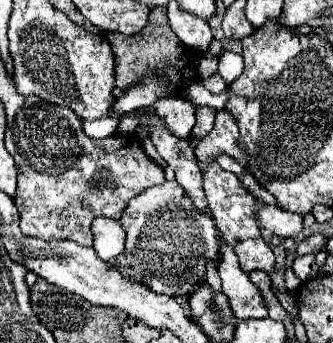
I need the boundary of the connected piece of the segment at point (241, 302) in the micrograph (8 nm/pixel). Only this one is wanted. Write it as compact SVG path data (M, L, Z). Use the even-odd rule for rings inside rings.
M216 229L218 243L220 243L220 279L222 279L222 291L228 295L232 311L238 319L250 319L250 317L266 317L268 309L264 305L262 291L258 285L250 281L250 277L240 269L238 257L230 245L226 245L222 231Z

